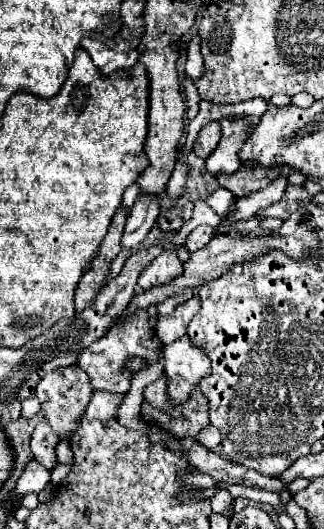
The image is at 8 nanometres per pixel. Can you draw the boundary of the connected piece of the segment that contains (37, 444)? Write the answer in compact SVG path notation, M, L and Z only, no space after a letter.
M44 419L38 423L38 427L34 429L32 441L30 441L30 449L34 459L44 465L46 469L52 469L56 465L56 453L54 447L60 441L60 437L54 433L54 429L50 429L50 423Z

